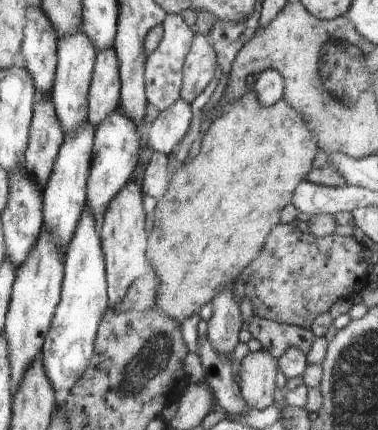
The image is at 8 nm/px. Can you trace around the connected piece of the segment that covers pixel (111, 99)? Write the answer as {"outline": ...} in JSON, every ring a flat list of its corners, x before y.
{"outline":[[113,49,100,50,91,85,90,108,87,121,93,126,103,123,108,115,116,111,120,91,119,59]]}

